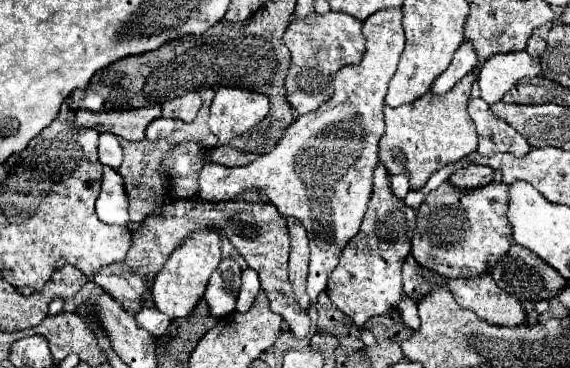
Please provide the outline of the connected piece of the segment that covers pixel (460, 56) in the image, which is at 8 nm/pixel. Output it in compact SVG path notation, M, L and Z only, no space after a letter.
M464 40L460 44L460 48L454 52L452 64L448 66L448 70L436 78L436 82L432 84L434 94L446 94L458 80L462 80L470 70L474 70L474 66L478 66L478 54L474 50L474 44L470 40Z

